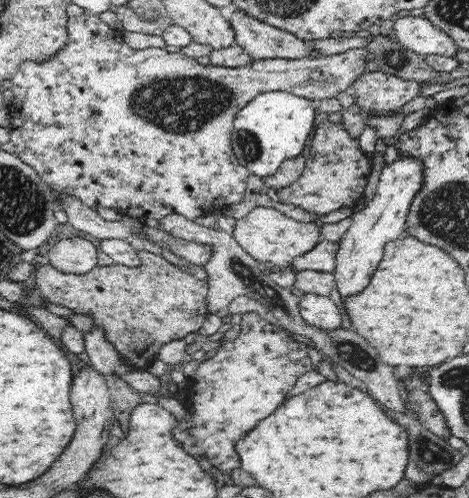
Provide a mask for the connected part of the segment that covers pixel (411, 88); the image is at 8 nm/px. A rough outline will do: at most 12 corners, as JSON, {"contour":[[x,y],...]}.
{"contour":[[378,70],[349,91],[361,112],[395,113],[428,82]]}

